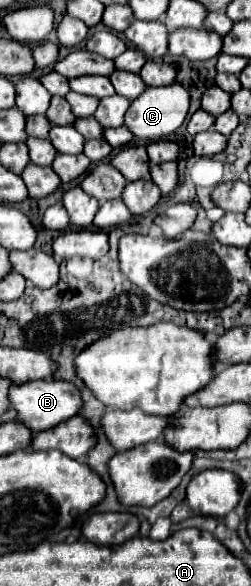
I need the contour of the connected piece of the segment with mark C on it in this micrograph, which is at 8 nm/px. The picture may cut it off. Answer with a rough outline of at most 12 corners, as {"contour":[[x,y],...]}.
{"contour":[[147,87],[125,115],[137,139],[155,141],[181,127],[189,91]]}

